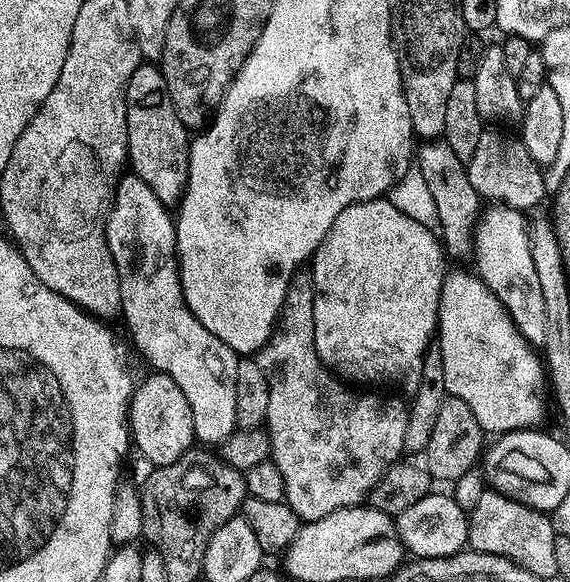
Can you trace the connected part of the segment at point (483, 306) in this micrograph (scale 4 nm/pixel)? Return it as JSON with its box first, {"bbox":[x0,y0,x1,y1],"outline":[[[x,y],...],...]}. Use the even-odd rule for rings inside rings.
{"bbox":[436,269,544,436],"outline":[[[451,269],[446,275],[446,279],[442,281],[442,291],[440,292],[440,304],[438,305],[438,329],[436,331],[436,341],[440,344],[440,352],[444,360],[444,384],[446,385],[447,395],[451,398],[459,398],[464,400],[464,404],[468,404],[468,408],[472,408],[472,416],[476,416],[476,420],[480,424],[480,428],[487,435],[501,436],[509,432],[509,430],[525,430],[531,427],[538,418],[540,410],[540,400],[542,398],[542,384],[544,388],[544,372],[542,369],[541,359],[538,359],[530,352],[531,345],[522,338],[521,334],[514,327],[514,322],[508,316],[508,312],[504,308],[504,304],[500,304],[500,300],[494,295],[489,288],[482,283],[481,278],[471,274],[464,274],[460,270]]]}

